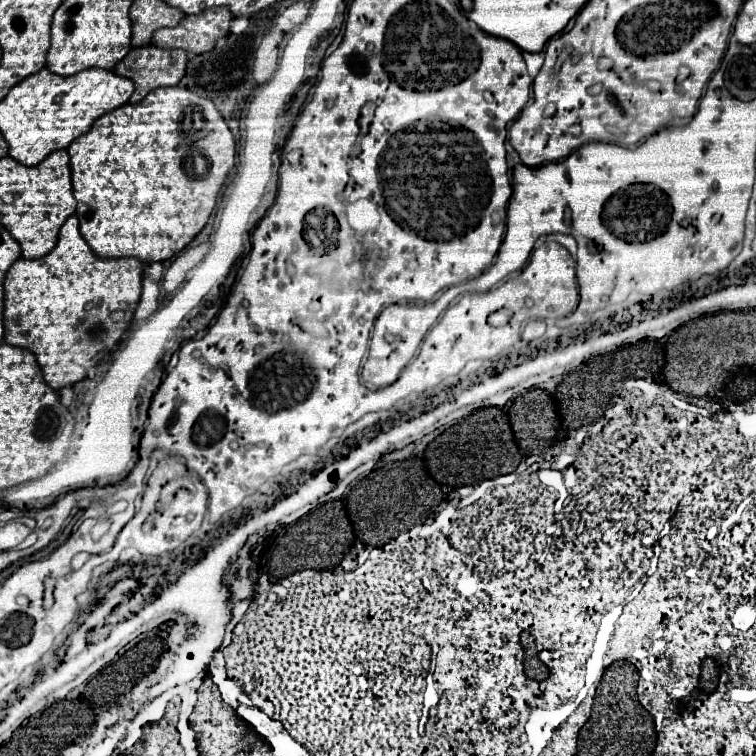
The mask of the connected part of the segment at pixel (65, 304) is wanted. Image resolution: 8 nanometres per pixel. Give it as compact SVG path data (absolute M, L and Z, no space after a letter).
M71 215L59 233L59 241L51 253L41 259L17 259L5 275L5 343L15 347L25 347L35 353L37 363L41 365L43 377L53 389L73 385L87 377L87 369L99 363L101 355L111 351L123 331L127 329L129 319L141 297L143 281L143 261L135 257L119 259L101 259L91 251L87 241L79 231L79 219Z

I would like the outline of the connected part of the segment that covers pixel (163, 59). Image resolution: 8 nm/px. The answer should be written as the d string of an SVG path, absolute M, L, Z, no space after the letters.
M157 45L133 47L123 61L113 69L117 75L135 81L135 93L131 103L139 103L149 91L157 87L177 85L185 75L187 51L183 49L161 49Z

